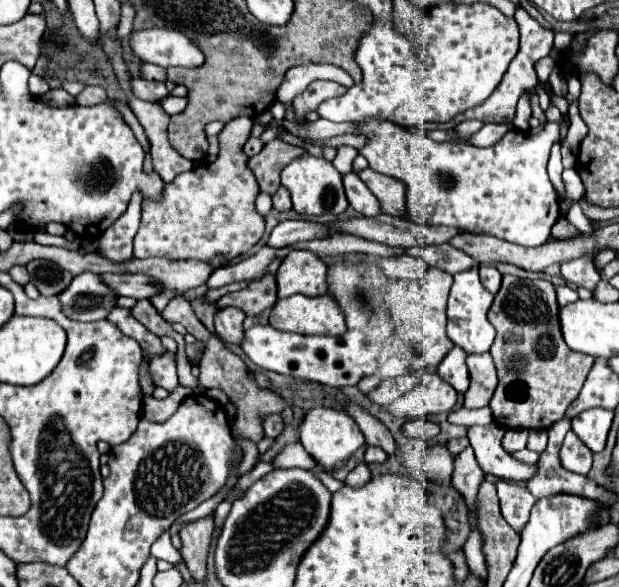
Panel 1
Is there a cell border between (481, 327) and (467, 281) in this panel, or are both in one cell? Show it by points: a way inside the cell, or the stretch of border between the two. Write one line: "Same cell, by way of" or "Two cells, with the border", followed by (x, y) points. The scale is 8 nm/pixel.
Same cell, by way of (476, 304)

